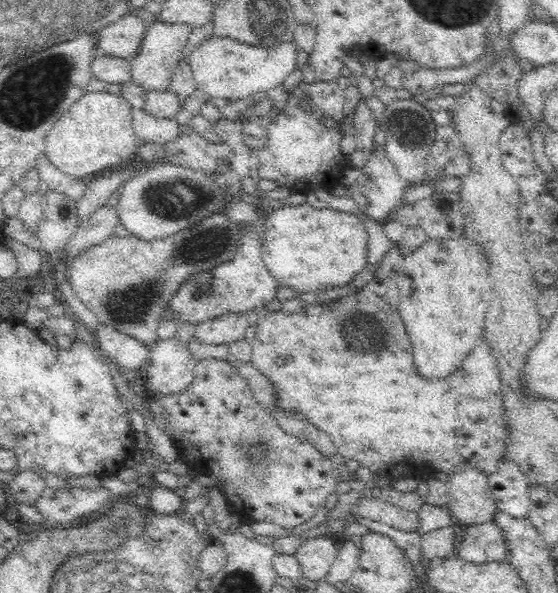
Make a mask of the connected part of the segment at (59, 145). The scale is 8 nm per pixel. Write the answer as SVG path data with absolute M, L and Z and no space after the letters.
M86 91L47 132L44 155L63 173L85 181L111 165L136 162L141 142L133 127L133 109L122 94Z

